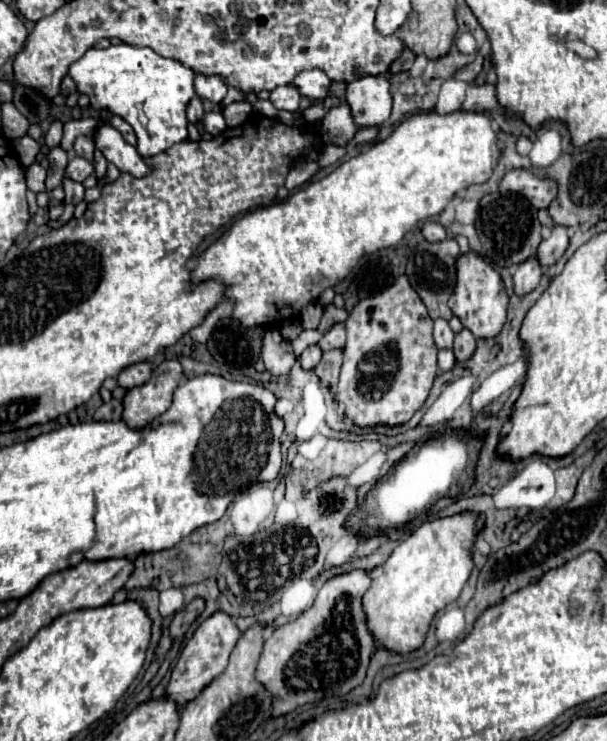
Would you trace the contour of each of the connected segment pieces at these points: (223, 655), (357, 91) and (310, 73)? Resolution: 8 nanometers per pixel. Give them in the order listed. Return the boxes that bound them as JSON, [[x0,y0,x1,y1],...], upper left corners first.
[[166,611,240,707],[346,75,392,127],[294,69,330,101]]

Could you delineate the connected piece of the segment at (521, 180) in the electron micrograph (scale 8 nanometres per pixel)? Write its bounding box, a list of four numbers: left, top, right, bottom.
[500,169,556,209]

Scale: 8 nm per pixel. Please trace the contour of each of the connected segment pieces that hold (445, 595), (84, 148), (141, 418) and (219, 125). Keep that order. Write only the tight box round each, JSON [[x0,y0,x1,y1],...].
[[362,511,478,653],[74,135,94,159],[122,359,184,429],[204,112,227,136]]

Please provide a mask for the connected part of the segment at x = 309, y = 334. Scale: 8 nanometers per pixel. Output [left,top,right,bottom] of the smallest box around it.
[292,331,320,357]

